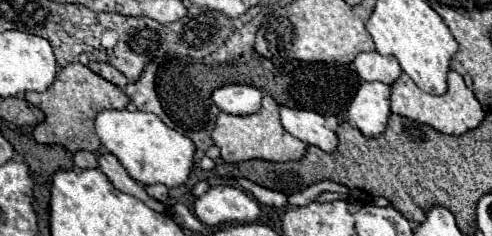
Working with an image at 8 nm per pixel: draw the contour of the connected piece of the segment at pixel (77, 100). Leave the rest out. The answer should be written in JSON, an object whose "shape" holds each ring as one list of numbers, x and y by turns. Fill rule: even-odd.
{"shape":[[68,63,58,71,56,81,52,83,52,87,48,87,48,91,42,91,42,93,30,91,30,93,24,93,24,99,46,115,46,119,34,127,32,137,38,143,62,145,72,153,80,149,92,151,92,153,100,151,102,145,98,135,94,133,94,117,104,109,124,109,130,103,124,91,120,91,116,85,108,83,100,75,92,73,82,63]]}

